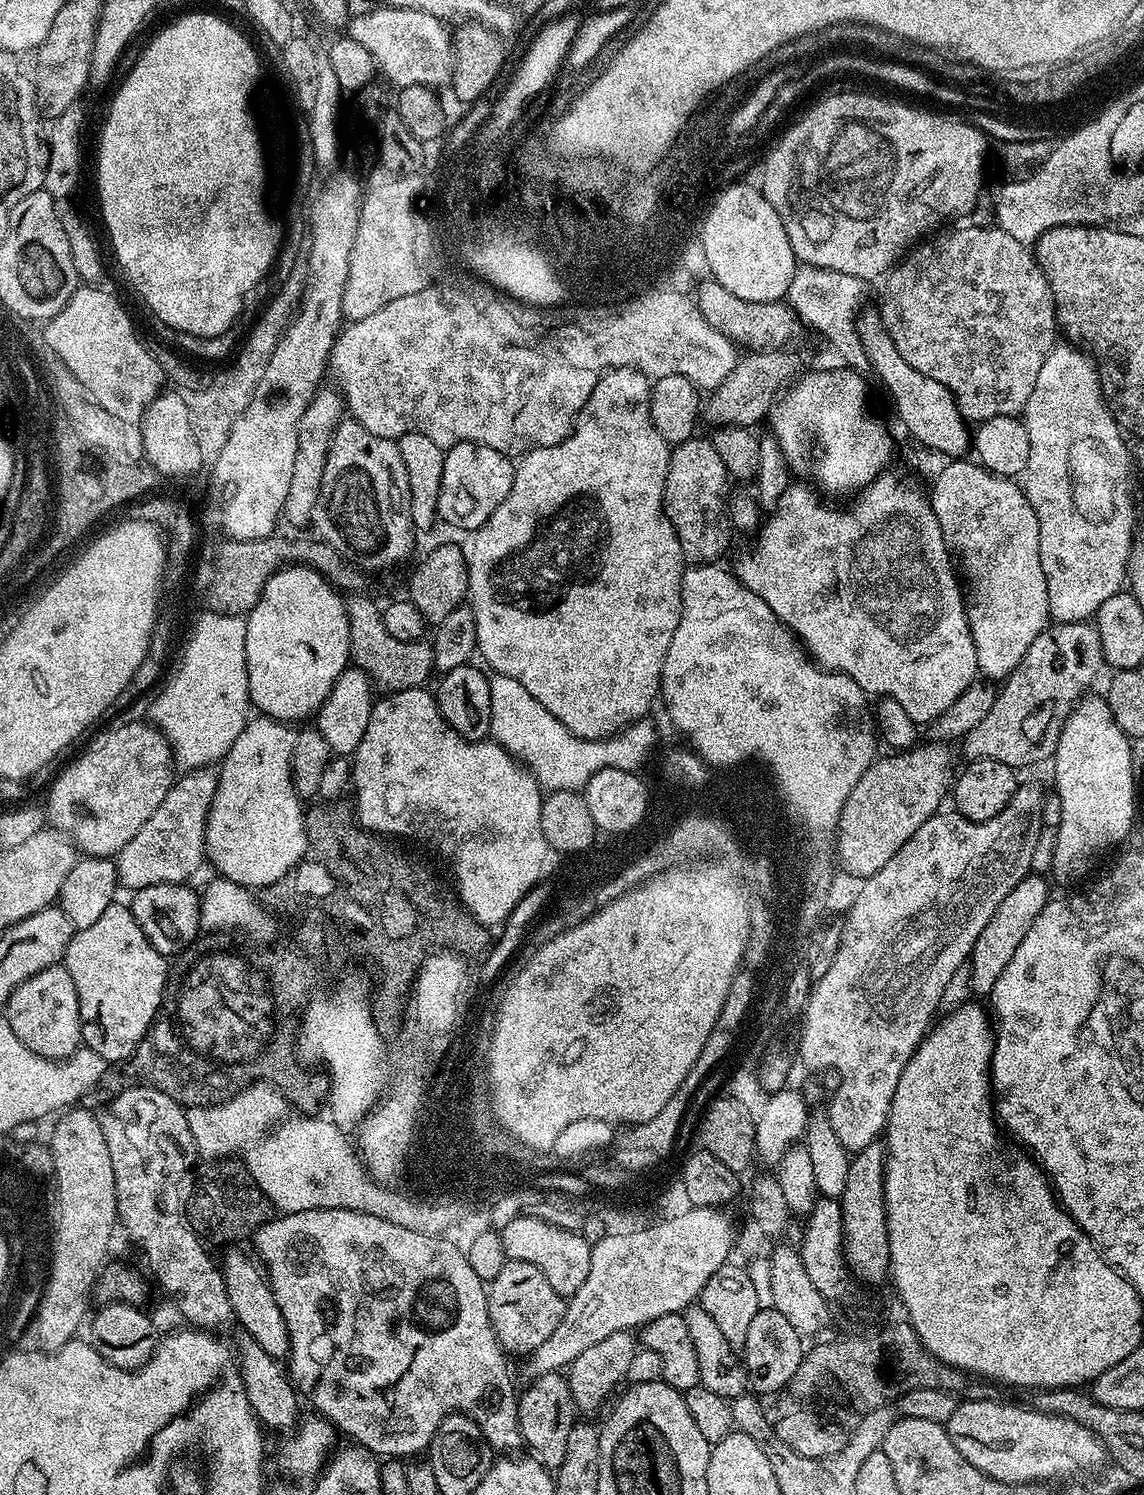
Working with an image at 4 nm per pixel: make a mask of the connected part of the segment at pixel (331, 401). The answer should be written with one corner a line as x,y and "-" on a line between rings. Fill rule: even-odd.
317,391
298,422
298,454
294,458
294,475
290,477
290,494
286,494
282,513
283,519
289,520
292,524
305,523
307,525
311,521
312,512
318,502
318,494
322,486
322,470
326,466
330,442
336,432
336,425
342,419
341,401
337,393
332,392

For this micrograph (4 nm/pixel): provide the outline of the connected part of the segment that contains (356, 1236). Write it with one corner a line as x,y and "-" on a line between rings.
315,1208
314,1210
302,1210
301,1212
285,1212
277,1215
275,1218
269,1219
267,1223
261,1225
257,1229
254,1233
256,1252
258,1255
264,1256
265,1262
268,1263
268,1268
266,1267
266,1279
269,1286
272,1287
274,1302
278,1302
278,1310
282,1312
282,1318
288,1327
288,1355
286,1357
287,1375
290,1377
293,1385
295,1385
303,1395
304,1392
308,1395
309,1402
312,1403
318,1411
322,1412
320,1414
327,1421
330,1421
338,1428
340,1426
342,1431
356,1439
353,1441
355,1441
359,1447
367,1448
368,1451
377,1458
412,1458
417,1454
423,1453
428,1445
431,1444
440,1423
442,1423
446,1417
453,1414
468,1416
472,1419
474,1423
480,1427
482,1434
487,1438
493,1449
500,1450
500,1448
516,1447
519,1449
522,1441
520,1439
520,1427
518,1426
518,1400
515,1395
511,1396
511,1394
508,1393
508,1388
504,1385
504,1359
506,1359
506,1353
504,1349
500,1347
500,1343
496,1341
496,1335
492,1329
490,1314
488,1313
488,1294
485,1281
481,1280
478,1274
474,1272
473,1267
470,1266
467,1255
465,1255
461,1249
459,1252
459,1250
455,1248
457,1245
453,1243
453,1241
441,1238
440,1236
439,1238
436,1236
427,1236
426,1233
427,1231
407,1228
401,1224
395,1224
389,1220
384,1220
380,1216
366,1214
365,1212
355,1212
349,1208

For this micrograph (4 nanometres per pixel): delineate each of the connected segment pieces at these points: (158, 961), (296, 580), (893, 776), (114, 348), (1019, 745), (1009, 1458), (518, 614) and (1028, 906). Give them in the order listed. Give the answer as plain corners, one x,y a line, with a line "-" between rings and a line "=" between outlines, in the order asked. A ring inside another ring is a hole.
113,902
106,906
105,912
98,917
98,922
94,922
94,926
75,929
64,951
62,966
68,971
70,978
74,978
74,986
78,990
83,1047
94,1050
94,1054
98,1054
105,1062
128,1060
161,1012
161,1004
166,995
161,983
170,972
168,964
166,957
154,950
146,934
142,934
142,926
138,926
127,903
=
279,568
246,616
251,707
257,713
285,722
315,717
349,664
350,626
345,597
313,568
=
944,742
927,743
888,754
892,756
881,755
858,778
858,786
850,790
834,829
834,856
843,871
859,878
874,875
928,819
941,811
940,803
954,784
951,747
=
80,286
62,306
56,317
47,321
45,336
48,337
58,358
72,364
72,373
96,392
100,404
128,420
128,424
142,423
144,412
165,387
166,379
161,366
152,356
149,345
136,337
136,328
128,312
100,286
=
1049,623
1026,650
1026,658
1003,681
990,714
962,737
965,750
973,752
973,757
1000,760
1017,769
1047,756
1049,759
1056,751
1065,720
1089,691
1088,683
1104,667
1102,642
1091,623
=
961,1399
946,1427
962,1458
994,1479
997,1476
1008,1479
1057,1476
1100,1459
1097,1437
1086,1426
1065,1416
1053,1416
1051,1412
1022,1408
1016,1402
999,1404
996,1400
=
611,368
602,383
596,387
596,394
580,418
577,436
566,444
533,448
516,464
514,486
506,494
506,502
490,514
481,528
475,529
472,552
467,553
468,596
474,622
477,628
476,646
479,655
484,655
487,666
493,672
501,672
526,686
566,730
583,740
606,740
617,732
643,721
652,699
657,699
660,690
662,662
666,650
670,650
674,630
680,621
680,587
684,581
686,561
676,537
670,518
664,513
664,483
668,469
670,445
658,434
651,421
651,387
649,377
643,376
636,368
=
1036,875
1024,876
1022,882
1018,882
1018,886
1014,886
1014,890
1010,890
1010,894
1006,894
1006,898
1002,898
1002,902
998,902
998,910
994,910
994,914
990,918
990,922
986,922
982,934
978,934
970,957
974,991
984,992
984,994
991,993
992,987
996,985
996,979
1000,977
1002,970
1006,970
1010,958
1014,958
1014,950
1018,950
1022,938
1026,938
1026,930
1030,930
1030,926
1034,926
1034,918
1038,914
1042,914
1042,910
1048,905
1049,881
1047,879
1044,881
1042,877

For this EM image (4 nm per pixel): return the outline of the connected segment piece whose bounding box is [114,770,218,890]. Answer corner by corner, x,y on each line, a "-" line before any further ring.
200,770
195,774
186,774
182,780
177,779
171,790
162,798
162,806
150,814
146,826
126,842
126,846
121,852
117,852
114,859
116,861
116,878
121,889
135,890
146,886
158,886
159,884
179,884
191,881
191,876
200,868
200,863
205,863
204,855
204,831
208,821
208,807
212,804
212,799
216,793
217,773
212,770

